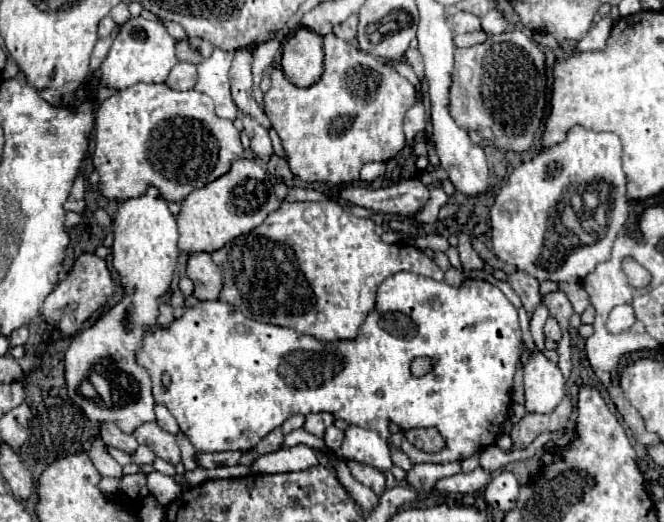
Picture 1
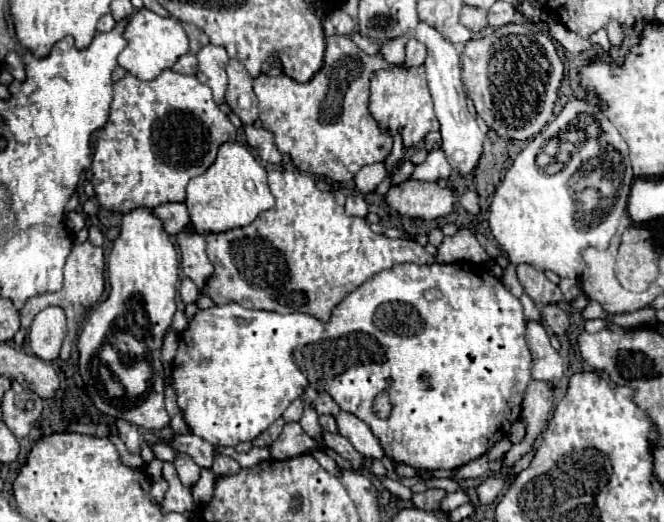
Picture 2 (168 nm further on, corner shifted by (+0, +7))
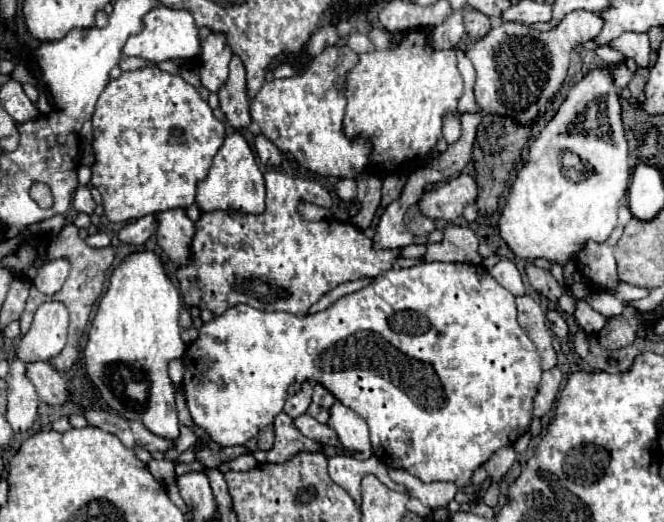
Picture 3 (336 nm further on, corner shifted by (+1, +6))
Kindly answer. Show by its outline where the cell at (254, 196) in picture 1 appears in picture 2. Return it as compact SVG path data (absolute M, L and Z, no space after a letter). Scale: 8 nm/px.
M226 142L218 150L216 162L202 176L190 180L186 206L190 214L188 226L194 234L220 234L254 222L260 212L274 206L274 196L266 182L266 170L256 162L252 152L238 142Z

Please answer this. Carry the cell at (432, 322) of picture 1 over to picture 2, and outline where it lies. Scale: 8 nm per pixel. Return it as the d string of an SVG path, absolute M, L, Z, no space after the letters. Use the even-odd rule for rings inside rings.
M456 262L456 264L430 264L430 266L418 266L418 264L398 264L390 270L384 270L376 274L372 280L358 286L354 292L350 292L332 312L332 318L324 324L316 320L310 314L278 314L278 312L266 312L266 310L248 310L240 306L238 302L228 302L224 306L210 306L206 310L198 310L194 318L188 322L188 328L178 338L178 352L174 356L172 366L172 388L176 390L176 400L180 406L180 412L190 428L192 434L204 438L206 442L214 446L236 446L246 440L254 440L260 432L264 432L276 418L282 416L282 412L304 394L306 388L314 388L316 392L330 394L332 400L340 406L340 410L350 412L364 420L374 436L380 440L384 452L394 462L404 462L414 468L428 468L428 470L454 470L470 460L486 454L496 444L498 438L508 436L510 426L520 418L520 404L524 390L530 382L530 350L524 340L524 314L522 304L516 296L512 296L504 284L482 264L476 262ZM380 392L388 392L392 402L392 414L388 420L380 420L372 412L372 402Z

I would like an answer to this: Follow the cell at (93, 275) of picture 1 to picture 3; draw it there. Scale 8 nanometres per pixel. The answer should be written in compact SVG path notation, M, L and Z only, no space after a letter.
M67 223L67 225L61 229L59 235L49 237L49 241L47 241L47 255L49 255L51 259L59 259L59 257L67 259L67 261L71 263L69 277L67 277L65 285L61 287L61 291L57 291L55 295L43 295L43 293L39 293L39 291L31 285L31 293L29 293L25 311L23 311L23 315L21 315L19 321L21 321L21 331L25 331L25 327L29 327L29 321L31 321L33 313L37 311L37 307L39 307L41 303L45 303L45 301L61 301L61 303L65 303L65 307L69 309L69 339L67 339L65 349L63 349L59 355L51 357L49 363L51 363L57 371L69 371L69 369L73 367L75 359L79 357L79 341L81 341L83 331L85 331L85 327L87 327L87 323L89 323L89 315L91 315L91 311L93 311L93 305L97 303L99 295L103 293L105 273L107 273L107 269L111 267L115 255L113 255L113 249L111 249L111 247L91 249L91 247L79 237L79 229L77 229L73 223Z

